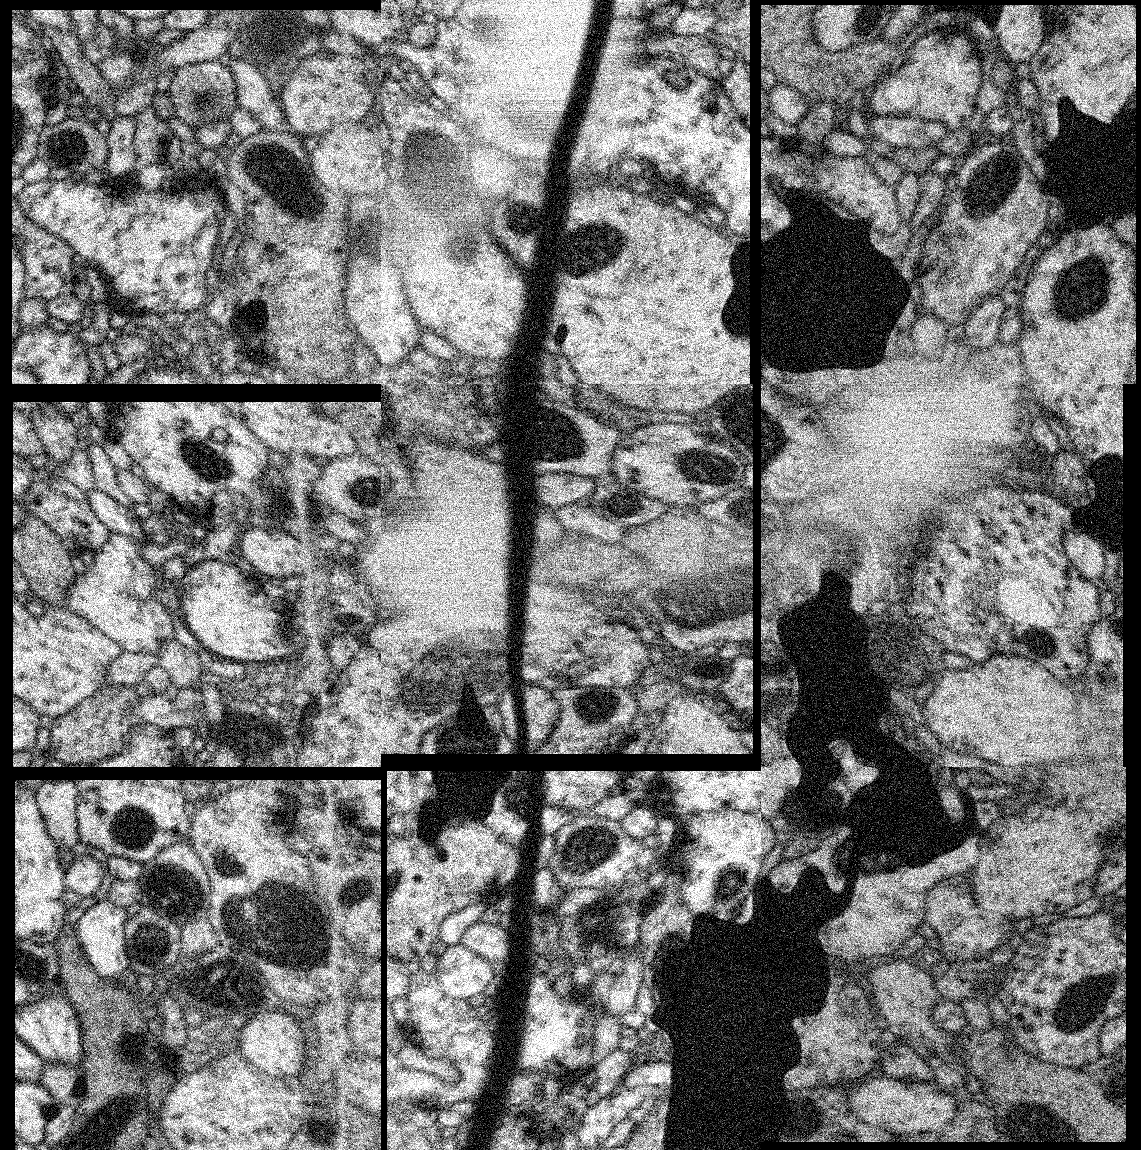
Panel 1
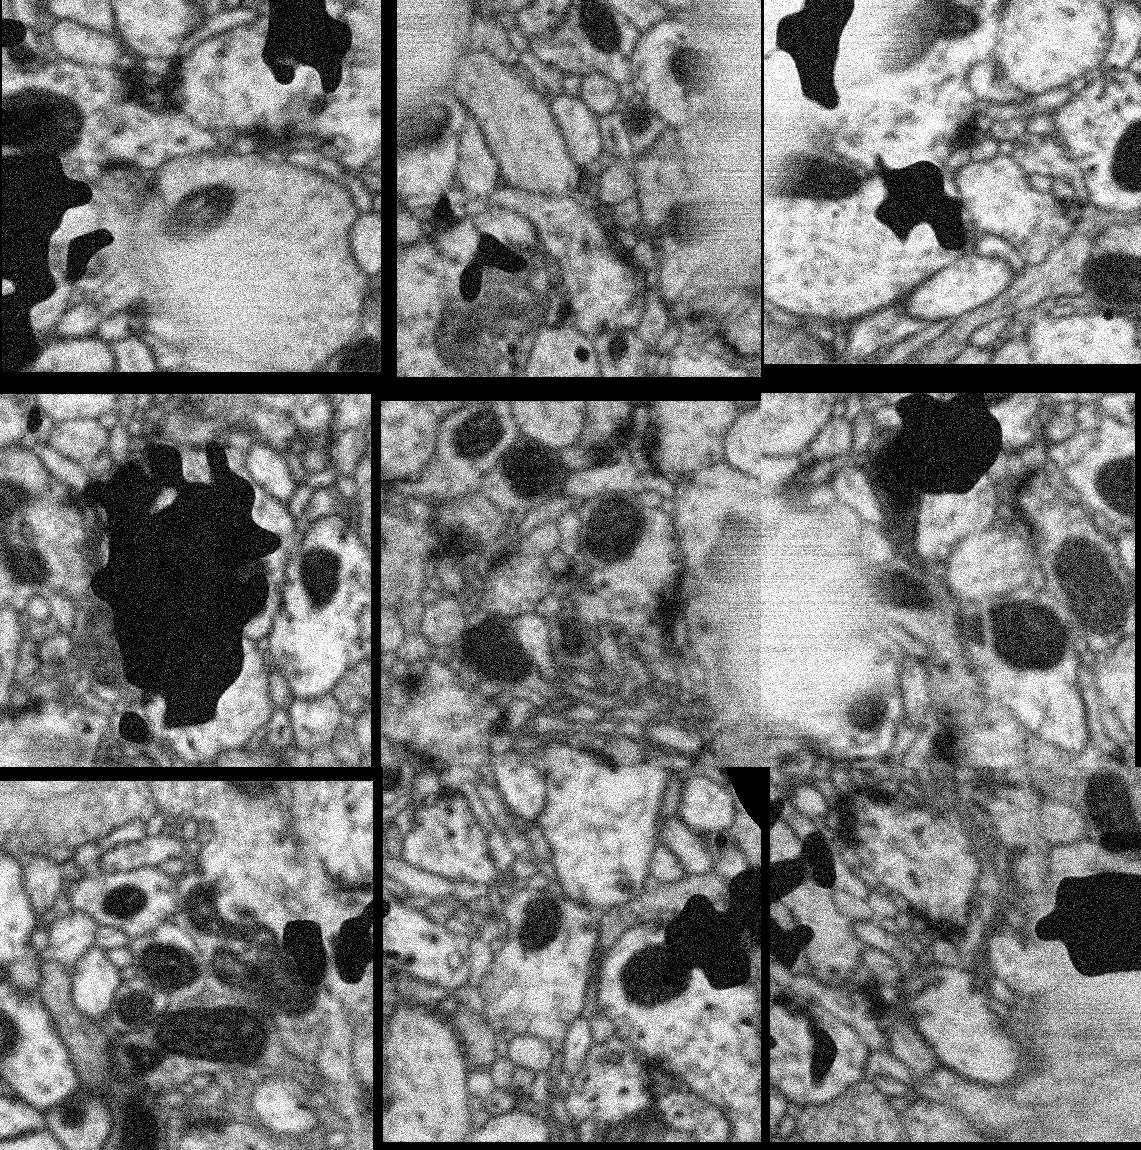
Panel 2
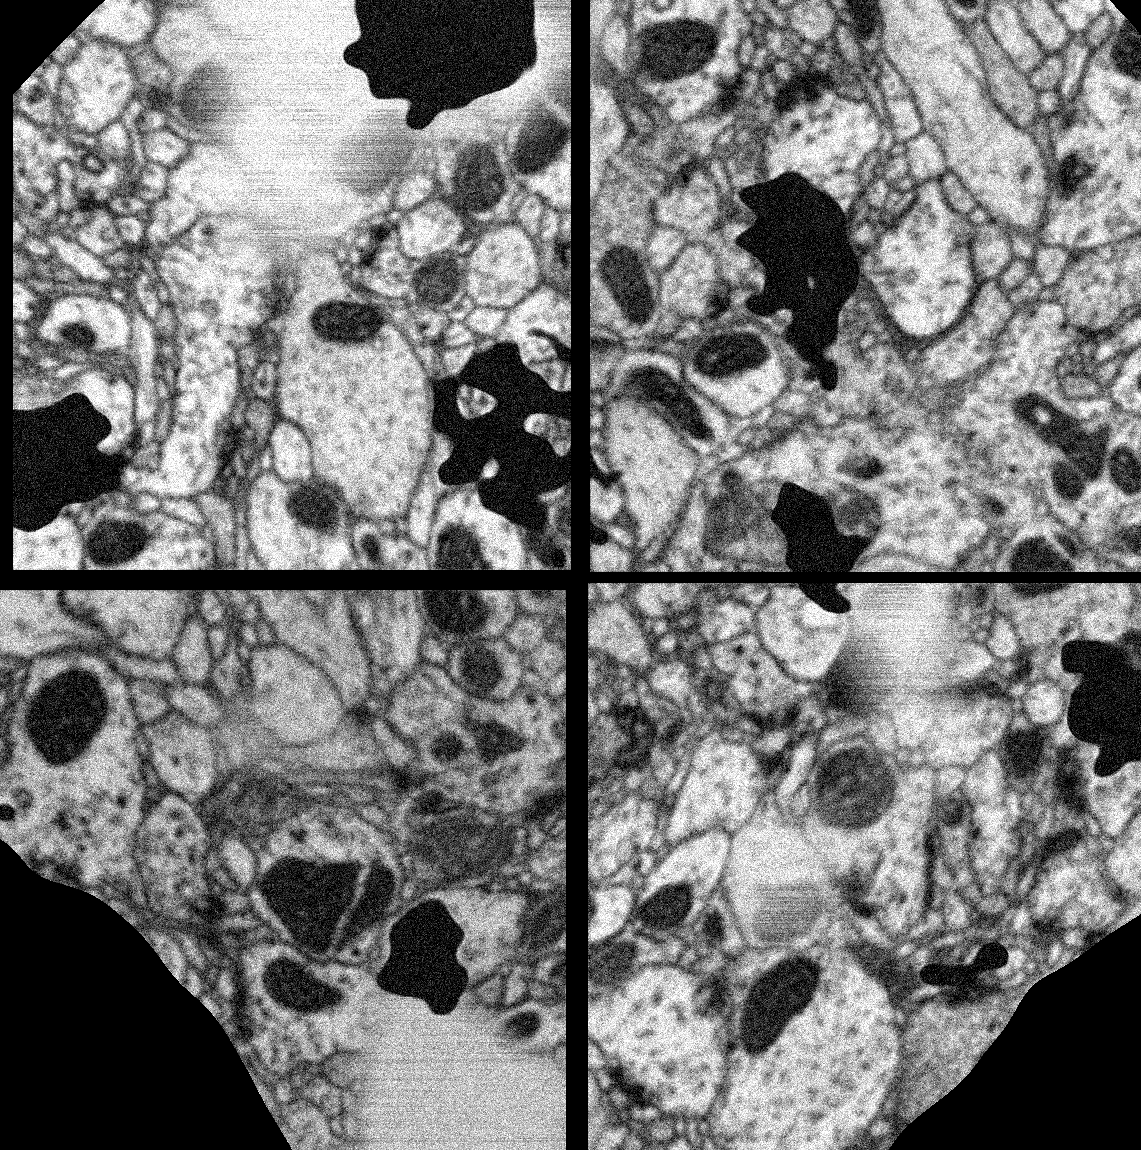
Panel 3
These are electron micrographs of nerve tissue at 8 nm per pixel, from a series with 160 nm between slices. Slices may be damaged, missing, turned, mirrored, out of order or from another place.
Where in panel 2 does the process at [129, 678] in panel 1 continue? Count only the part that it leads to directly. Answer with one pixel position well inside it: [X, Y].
[888, 1063]

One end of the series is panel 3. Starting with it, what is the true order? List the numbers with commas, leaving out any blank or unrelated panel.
3, 2, 1

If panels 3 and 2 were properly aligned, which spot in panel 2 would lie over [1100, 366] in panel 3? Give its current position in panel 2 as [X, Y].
[162, 856]

